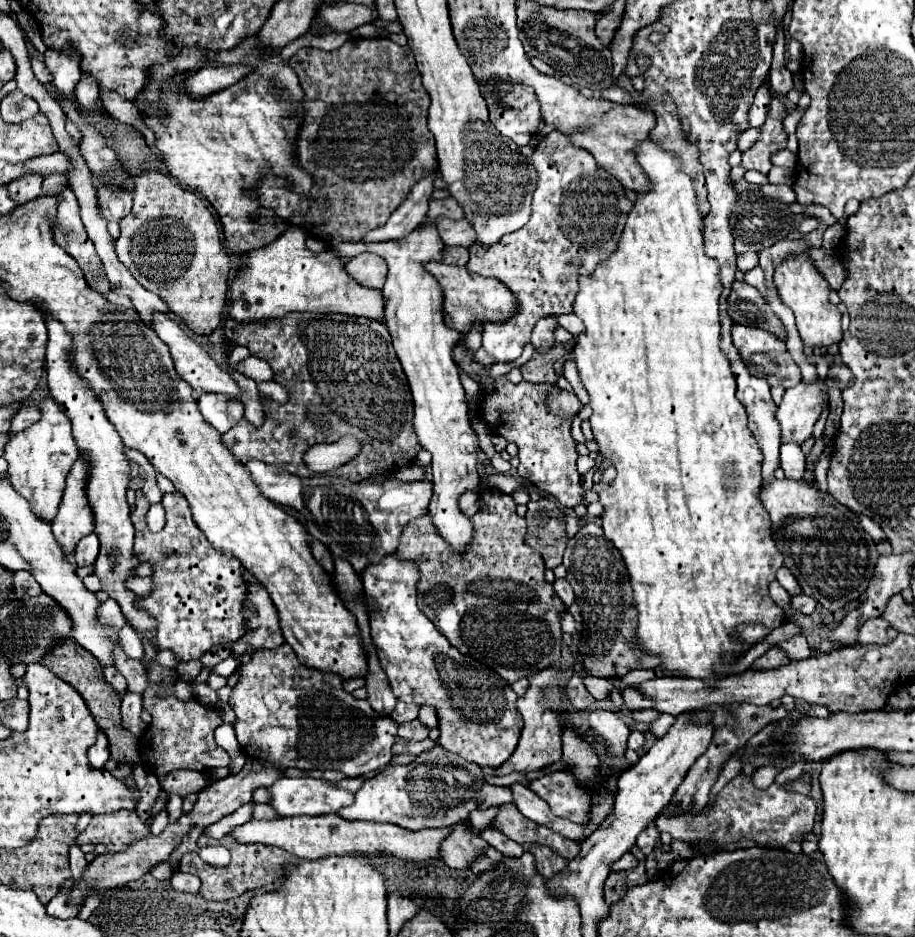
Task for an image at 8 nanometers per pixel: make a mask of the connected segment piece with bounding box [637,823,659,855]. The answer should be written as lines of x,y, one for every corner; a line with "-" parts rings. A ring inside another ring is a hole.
653,823
637,837
637,847
645,853
645,855
649,855
651,851
653,851
653,845
657,843
657,839
659,839
659,835
657,835
657,829
653,827

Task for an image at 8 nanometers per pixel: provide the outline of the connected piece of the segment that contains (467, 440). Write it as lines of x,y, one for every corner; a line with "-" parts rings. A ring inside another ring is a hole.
429,219
423,221
421,227
411,231
405,239
395,239
389,243
373,243
373,247
365,247
363,243
337,243
333,251
341,259
351,259
361,251
371,251
383,257
389,265
387,281
381,289
385,297
385,325
393,337
393,349
401,367
407,375
409,389
413,395
415,415
413,415
413,431
419,439
419,445
427,449
433,457
433,499
429,505
429,515
433,525
443,535
445,541
451,543
455,551
463,551
471,541
473,523
459,511
457,499
467,489
479,487
477,475
477,435
469,425
467,415
467,399
465,389
459,381
457,365
453,361
453,349
461,341
461,333
445,327
443,311
441,311
441,287
433,275
423,269
423,261
437,259
441,261
441,237

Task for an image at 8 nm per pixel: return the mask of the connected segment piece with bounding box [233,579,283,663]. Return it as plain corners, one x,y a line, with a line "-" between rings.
247,579
247,583
249,595
245,599
245,611
249,611
249,635
245,635
245,639
239,639
233,647
233,655
237,655
241,663
249,661
245,655
249,645
257,649
275,649
283,643
277,611
267,591
261,589
255,579

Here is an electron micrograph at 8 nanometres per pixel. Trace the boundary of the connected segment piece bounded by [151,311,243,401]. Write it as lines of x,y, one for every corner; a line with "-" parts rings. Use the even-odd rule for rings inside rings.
155,311
153,313
153,323
151,323
153,331
159,335
159,339
171,349
171,357
173,357
173,363
175,363
175,371
177,375
187,381
195,391
203,391
203,393
221,393
221,395
227,395
229,399
237,399
241,401
241,393
243,389
237,385
237,381
227,373
223,371
213,357
209,357
209,353
199,345
195,343
183,329
181,325
171,319
169,315
161,313
161,311

